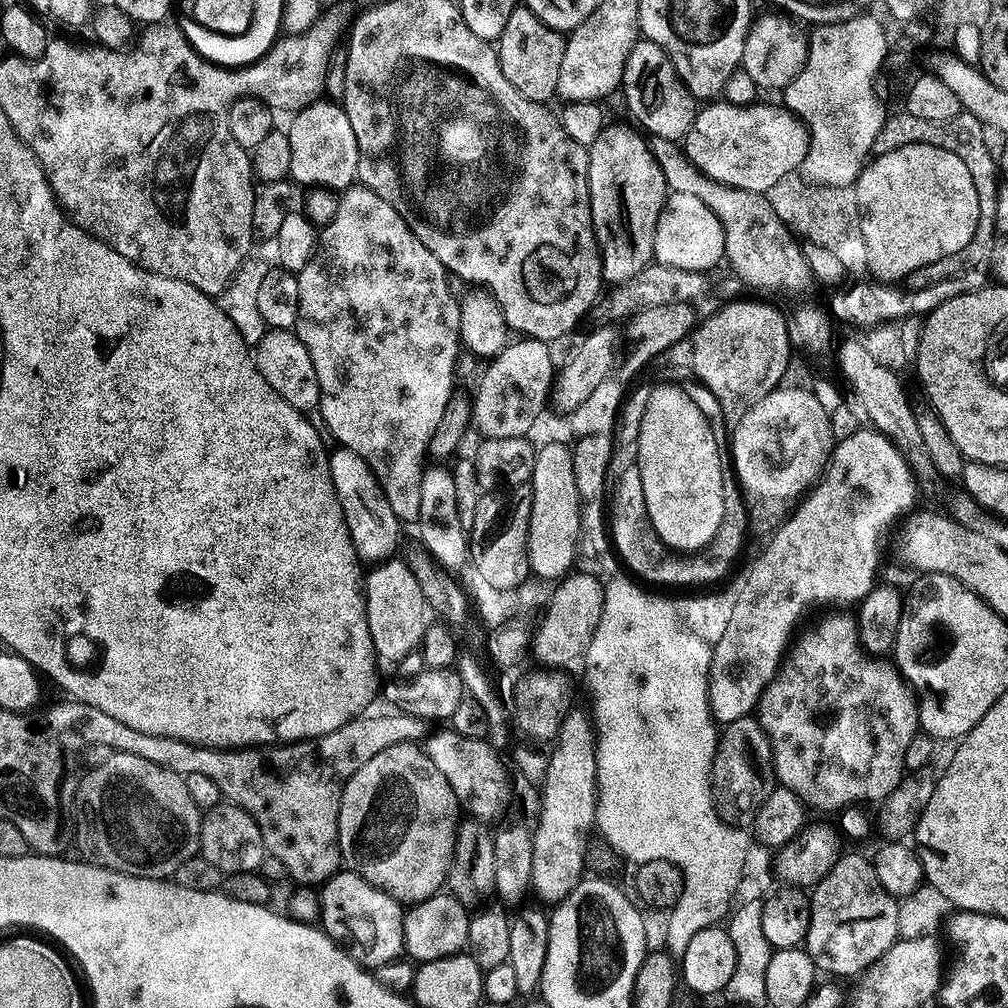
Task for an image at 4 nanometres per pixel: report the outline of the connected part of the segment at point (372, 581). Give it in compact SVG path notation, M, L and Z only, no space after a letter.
M403 559L386 560L367 573L364 601L370 638L381 661L399 662L419 649L426 626L430 623L430 609L422 598L418 582L414 582L414 574L410 574Z

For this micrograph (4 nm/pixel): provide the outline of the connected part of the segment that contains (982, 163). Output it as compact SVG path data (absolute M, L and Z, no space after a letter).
M906 110L893 111L882 122L882 130L878 130L878 138L874 138L873 153L880 155L882 153L894 150L898 146L906 146L913 142L931 142L934 146L938 146L942 150L950 150L950 154L958 154L958 158L962 158L962 162L966 162L966 170L970 170L970 178L974 178L974 186L978 190L978 202L980 203L980 221L974 230L974 238L970 238L970 242L966 242L966 246L962 246L962 250L958 250L958 254L950 254L946 258L938 258L938 262L930 262L926 266L922 266L918 270L914 270L906 277L906 288L910 291L923 290L928 286L937 285L948 278L954 278L964 271L970 270L972 267L981 263L980 259L987 257L994 248L994 237L996 234L996 198L1002 187L1001 181L996 181L998 177L998 160L988 149L988 140L984 137L986 133L985 125L981 124L978 118L974 118L974 114L961 110L957 116L950 118L946 122L934 122L930 118L917 118L915 114L910 114Z

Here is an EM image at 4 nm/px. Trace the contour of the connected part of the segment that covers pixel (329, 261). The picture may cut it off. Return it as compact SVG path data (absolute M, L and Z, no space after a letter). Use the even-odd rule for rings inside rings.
M357 182L350 188L345 188L339 193L337 202L337 213L329 224L323 225L319 229L316 242L316 253L306 262L306 266L298 273L298 318L294 329L296 336L306 346L306 354L310 354L310 362L314 362L314 374L318 374L318 386L320 387L320 407L318 415L324 419L323 427L328 427L327 435L337 441L341 448L354 450L358 458L370 466L370 470L378 478L378 482L384 491L386 502L394 509L394 514L402 522L418 521L418 501L422 495L422 474L426 467L426 457L428 453L428 443L430 438L434 438L434 430L438 430L438 422L442 418L442 413L446 408L446 402L454 395L452 379L456 376L456 355L462 352L462 345L459 334L459 312L460 306L457 297L450 290L448 285L449 273L418 242L418 238L406 226L402 214L390 206L374 190L365 188L363 184Z

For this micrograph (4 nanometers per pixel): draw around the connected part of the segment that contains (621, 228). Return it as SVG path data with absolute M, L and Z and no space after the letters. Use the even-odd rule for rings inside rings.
M609 123L598 134L597 140L587 146L592 222L602 247L602 272L607 279L609 276L612 282L629 280L634 274L641 272L647 264L653 263L654 234L670 191L662 174L662 166L658 166L645 133L639 127L629 124Z

